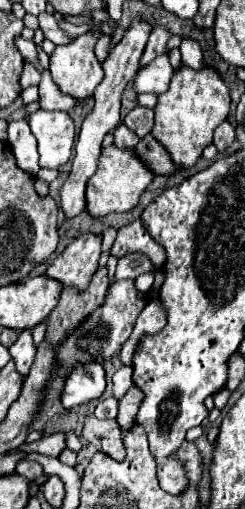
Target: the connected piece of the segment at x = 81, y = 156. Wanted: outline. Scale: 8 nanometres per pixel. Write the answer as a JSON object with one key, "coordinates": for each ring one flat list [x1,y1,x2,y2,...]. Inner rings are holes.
{"coordinates":[[143,16,135,18,131,22,131,26,125,30,123,38,117,42,117,46,111,50,111,54,107,56,107,60,103,62,103,70,105,70,105,78,99,84,99,88,95,90,95,106,93,110,87,114,87,118,83,120,83,126,79,130,79,138,75,144,75,158,73,158,73,170,67,178,67,182,61,188,61,208,65,212,65,216,77,216,81,210,85,210,85,186,87,180,93,176,93,172,97,170,99,164,99,156,101,156,101,144,107,132,111,132,117,124,119,124,119,110,121,110,121,96,125,86,131,82,131,78,139,72,141,68,141,56,145,50,145,44,149,40,149,32,151,32,151,24,149,20,145,20]]}

